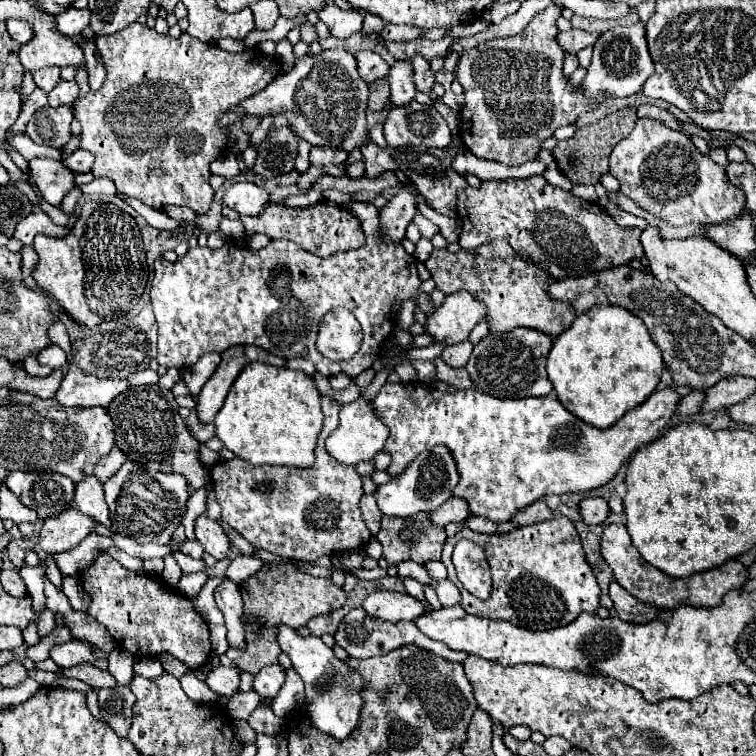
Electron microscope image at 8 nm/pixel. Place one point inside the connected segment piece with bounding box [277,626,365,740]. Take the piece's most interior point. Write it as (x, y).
(333, 700)

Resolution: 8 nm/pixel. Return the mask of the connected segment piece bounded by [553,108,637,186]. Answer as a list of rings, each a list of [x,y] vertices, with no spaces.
[[[625,108],[619,110],[607,118],[601,118],[595,124],[577,128],[573,138],[557,142],[557,146],[553,148],[553,156],[557,160],[559,170],[571,180],[571,184],[599,184],[601,176],[605,176],[609,172],[609,154],[613,150],[613,146],[617,142],[621,142],[625,136],[631,134],[633,126],[637,122],[637,112],[635,108]]]

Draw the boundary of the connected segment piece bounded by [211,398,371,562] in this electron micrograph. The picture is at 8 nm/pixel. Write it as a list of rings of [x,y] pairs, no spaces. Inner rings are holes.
[[[323,398],[323,414],[325,414],[325,424],[317,440],[315,464],[309,468],[289,468],[289,474],[287,474],[287,466],[253,466],[241,458],[219,460],[211,468],[211,482],[215,488],[215,498],[223,512],[223,520],[259,550],[267,550],[267,552],[293,558],[293,560],[315,562],[323,554],[365,548],[365,544],[371,540],[371,532],[365,526],[361,510],[359,510],[359,500],[363,496],[361,476],[355,472],[353,466],[345,466],[337,462],[325,450],[327,436],[339,426],[337,402],[331,398]],[[261,484],[265,484],[269,492],[257,490],[257,486]]]

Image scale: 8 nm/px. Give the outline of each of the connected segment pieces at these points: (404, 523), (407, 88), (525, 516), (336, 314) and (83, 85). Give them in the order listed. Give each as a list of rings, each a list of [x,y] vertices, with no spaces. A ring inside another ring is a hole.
[[[419,512],[419,514],[409,516],[409,518],[383,516],[381,530],[379,530],[377,538],[383,546],[383,558],[387,560],[387,564],[397,566],[399,562],[405,562],[405,560],[413,560],[417,564],[425,564],[429,560],[439,560],[441,558],[441,546],[443,546],[447,534],[441,526],[431,524],[431,520],[427,518],[425,512]]]
[[[401,60],[389,72],[391,84],[391,106],[401,108],[415,100],[415,86],[413,86],[413,68],[411,60]]]
[[[539,500],[539,502],[533,502],[529,508],[525,508],[523,512],[517,512],[515,522],[519,526],[525,526],[525,524],[541,522],[541,520],[551,520],[551,518],[553,518],[551,508],[545,504],[545,500]]]
[[[345,308],[329,310],[317,332],[317,350],[329,360],[349,360],[361,346],[359,322]]]
[[[79,68],[76,72],[74,80],[77,82],[80,88],[77,99],[86,96],[86,94],[90,91],[88,84],[88,73],[86,68]]]

